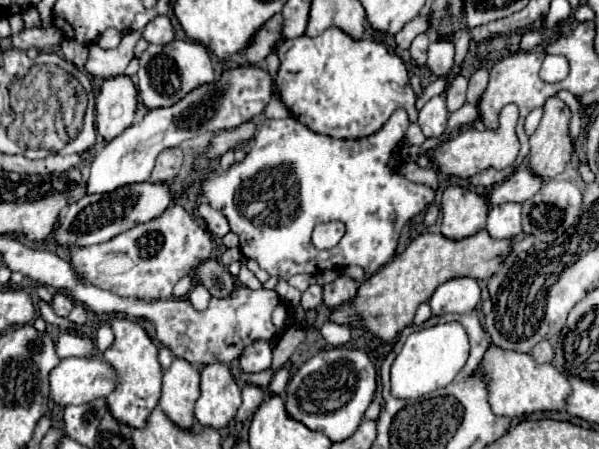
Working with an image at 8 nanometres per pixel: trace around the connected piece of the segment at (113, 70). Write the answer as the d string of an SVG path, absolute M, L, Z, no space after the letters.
M126 32L122 36L122 42L114 50L94 52L94 46L90 46L86 70L98 78L110 78L110 76L122 74L126 70L128 62L132 60L134 46L140 38L142 38L142 32Z

